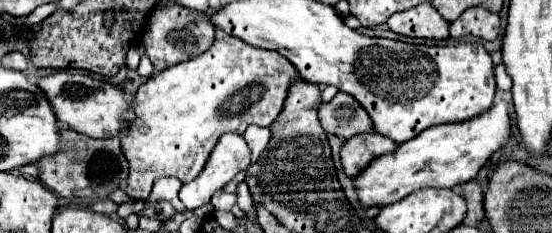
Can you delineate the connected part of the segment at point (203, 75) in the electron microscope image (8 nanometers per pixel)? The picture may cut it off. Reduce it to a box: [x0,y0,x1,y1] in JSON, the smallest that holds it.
[123,29,301,199]

